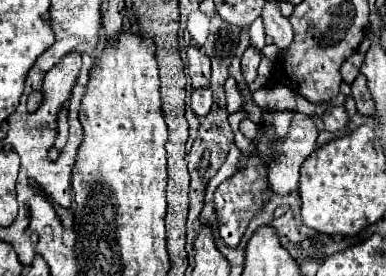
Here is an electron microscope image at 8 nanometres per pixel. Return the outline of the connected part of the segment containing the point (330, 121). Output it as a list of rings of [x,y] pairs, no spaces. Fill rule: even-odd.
[[[331,107],[331,113],[323,113],[323,121],[327,131],[339,131],[349,123],[349,115],[343,107]]]

